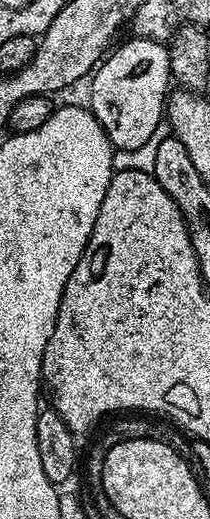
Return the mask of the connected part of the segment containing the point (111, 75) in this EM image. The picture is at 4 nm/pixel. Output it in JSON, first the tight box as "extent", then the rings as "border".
{"extent":[88,37,172,151],"border":[[[129,37],[100,66],[92,78],[88,106],[104,127],[110,143],[119,151],[134,151],[153,141],[152,137],[165,117],[165,105],[172,86],[169,47],[159,40]]]}

